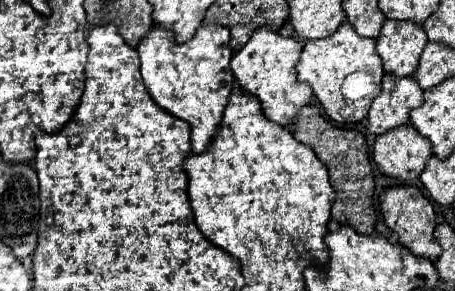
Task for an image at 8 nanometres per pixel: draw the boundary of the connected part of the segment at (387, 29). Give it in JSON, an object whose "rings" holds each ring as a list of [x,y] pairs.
{"rings":[[[386,20],[380,30],[380,36],[376,38],[376,52],[380,54],[386,72],[396,74],[396,76],[410,76],[416,70],[416,64],[420,60],[420,54],[422,54],[426,42],[428,42],[428,38],[420,24],[416,24],[412,20]]]}

